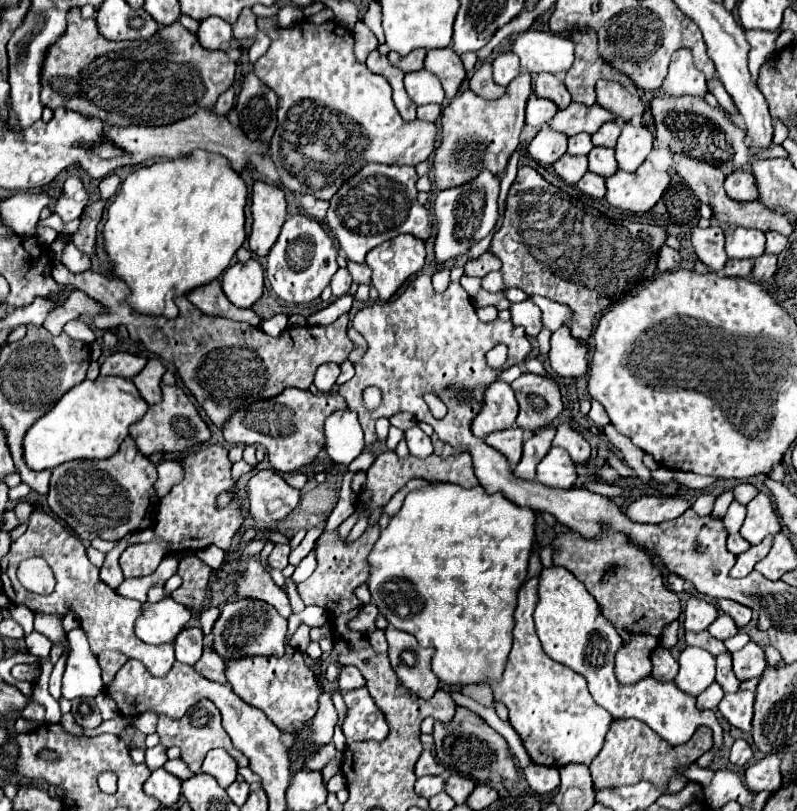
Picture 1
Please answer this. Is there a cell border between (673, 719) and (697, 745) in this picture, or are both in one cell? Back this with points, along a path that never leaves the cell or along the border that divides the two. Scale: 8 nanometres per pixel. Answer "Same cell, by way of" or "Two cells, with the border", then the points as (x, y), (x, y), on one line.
Two cells, with the border (646, 723), (655, 733), (658, 733), (663, 739), (672, 744), (686, 743), (699, 727), (710, 727), (713, 730), (713, 747), (702, 755), (696, 763)

